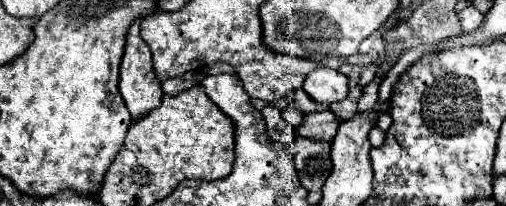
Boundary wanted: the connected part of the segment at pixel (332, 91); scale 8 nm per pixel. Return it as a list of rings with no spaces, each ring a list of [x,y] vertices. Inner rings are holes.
[[[317,66],[309,76],[305,78],[303,90],[317,102],[317,104],[333,104],[341,102],[347,96],[347,76],[343,76],[339,70]]]

